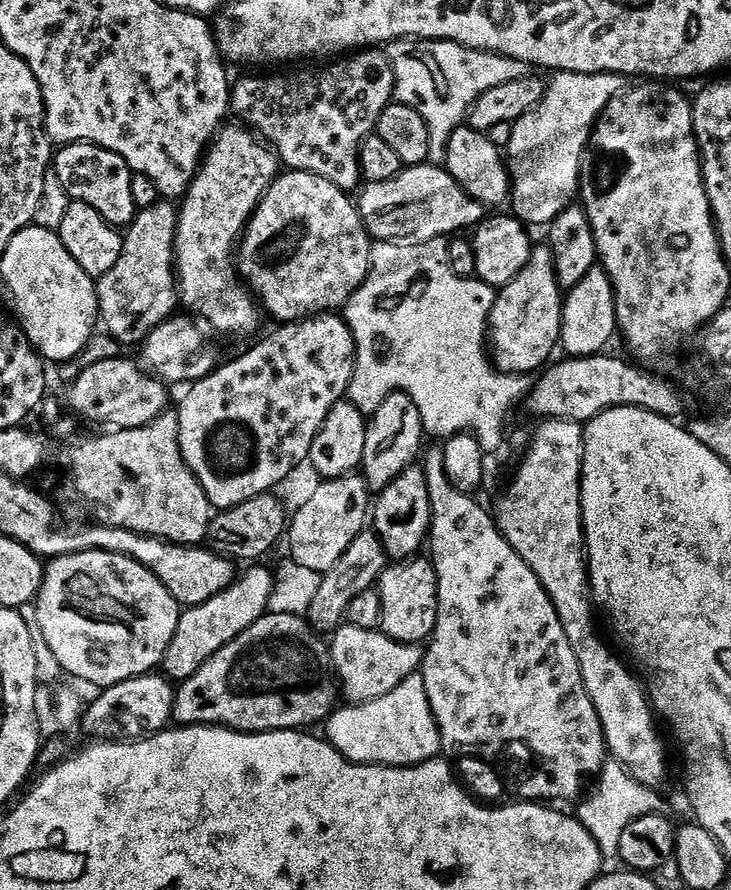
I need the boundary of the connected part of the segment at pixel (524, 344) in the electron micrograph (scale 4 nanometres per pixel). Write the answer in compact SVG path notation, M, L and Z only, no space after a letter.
M551 255L535 257L518 278L500 290L490 324L490 342L495 363L501 371L533 375L550 362L548 360L556 348L558 350L563 337L565 303L564 288L555 268L555 259Z

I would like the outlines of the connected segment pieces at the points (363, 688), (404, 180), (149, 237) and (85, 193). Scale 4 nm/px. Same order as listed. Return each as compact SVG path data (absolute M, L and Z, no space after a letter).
M361 626L354 628L341 627L335 633L336 641L330 644L334 661L334 671L338 677L339 687L349 705L369 704L380 698L386 698L406 678L417 675L422 668L420 648L414 644L403 644L400 640L390 638L383 630L373 630Z
M432 165L407 167L395 180L372 182L363 189L358 207L365 228L375 241L435 243L483 223L485 205L473 199L445 167Z
M166 207L154 210L150 214L150 220L144 228L144 234L140 238L140 248L132 265L119 265L115 272L109 272L97 279L97 301L101 321L104 320L109 332L124 344L141 345L152 331L159 325L167 322L177 313L180 306L180 288L176 271L176 251L172 248L172 236L176 226L176 220L170 216Z
M70 144L61 147L54 156L54 176L64 187L70 187L72 198L88 203L107 221L119 228L126 227L136 216L136 174L117 152L95 144Z

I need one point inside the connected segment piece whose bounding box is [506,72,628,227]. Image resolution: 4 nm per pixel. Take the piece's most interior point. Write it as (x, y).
(547, 147)

